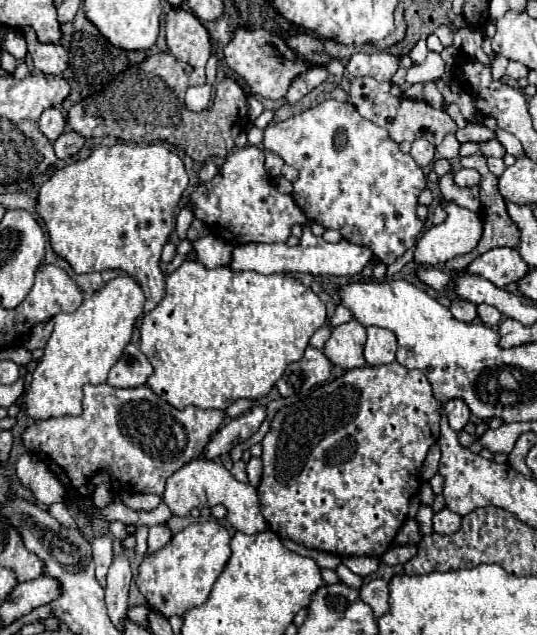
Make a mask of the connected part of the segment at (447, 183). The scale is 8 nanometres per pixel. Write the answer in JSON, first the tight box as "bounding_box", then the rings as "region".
{"bounding_box":[439,173,481,213],"region":[[[453,173],[445,175],[439,179],[439,187],[441,187],[441,193],[445,199],[469,209],[469,211],[475,211],[479,213],[481,211],[481,199],[479,199],[479,187],[457,187],[453,183]]]}

